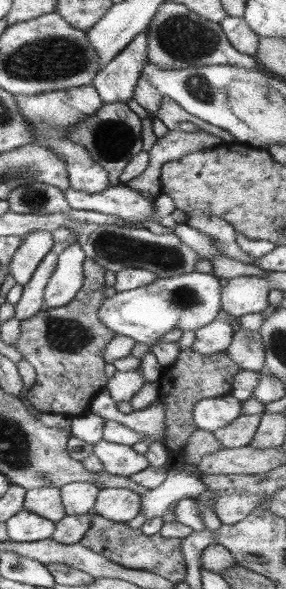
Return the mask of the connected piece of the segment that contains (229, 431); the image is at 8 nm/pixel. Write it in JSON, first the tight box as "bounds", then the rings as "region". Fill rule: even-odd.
{"bounds":[212,414,261,448],"region":[[[240,414],[238,418],[232,421],[232,424],[212,432],[212,435],[221,441],[224,448],[244,447],[251,443],[260,421],[261,414]]]}

